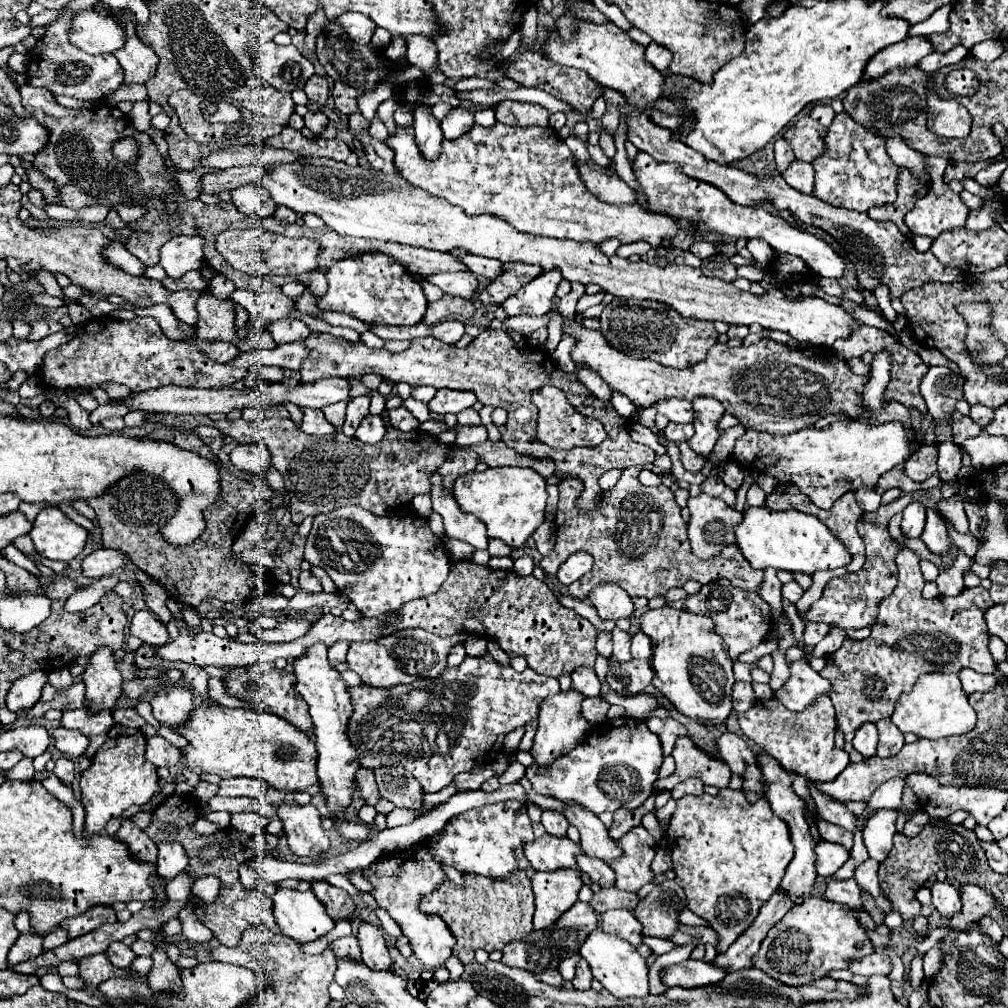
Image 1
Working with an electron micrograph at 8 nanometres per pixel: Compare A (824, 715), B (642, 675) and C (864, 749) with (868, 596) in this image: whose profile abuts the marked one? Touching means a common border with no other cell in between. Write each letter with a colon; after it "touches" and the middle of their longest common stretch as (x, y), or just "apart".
A: apart
B: apart
C: apart

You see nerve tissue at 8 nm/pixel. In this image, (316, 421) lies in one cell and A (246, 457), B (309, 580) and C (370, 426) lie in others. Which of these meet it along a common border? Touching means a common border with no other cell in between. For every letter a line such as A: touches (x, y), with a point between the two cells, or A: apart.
A: apart
B: apart
C: apart

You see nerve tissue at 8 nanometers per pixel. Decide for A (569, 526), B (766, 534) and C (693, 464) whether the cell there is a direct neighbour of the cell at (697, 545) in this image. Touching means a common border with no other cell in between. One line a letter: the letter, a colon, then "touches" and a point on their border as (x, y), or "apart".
A: touches (697, 555)
B: touches (734, 526)
C: apart

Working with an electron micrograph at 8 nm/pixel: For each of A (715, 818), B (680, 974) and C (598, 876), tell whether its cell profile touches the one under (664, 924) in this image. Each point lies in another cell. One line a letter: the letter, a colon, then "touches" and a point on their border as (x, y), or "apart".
A: touches (682, 889)
B: apart
C: apart

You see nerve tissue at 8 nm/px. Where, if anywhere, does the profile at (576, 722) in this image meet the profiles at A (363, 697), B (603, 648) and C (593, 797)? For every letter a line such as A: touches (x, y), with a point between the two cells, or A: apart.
A: touches (542, 700)
B: apart
C: touches (564, 753)

